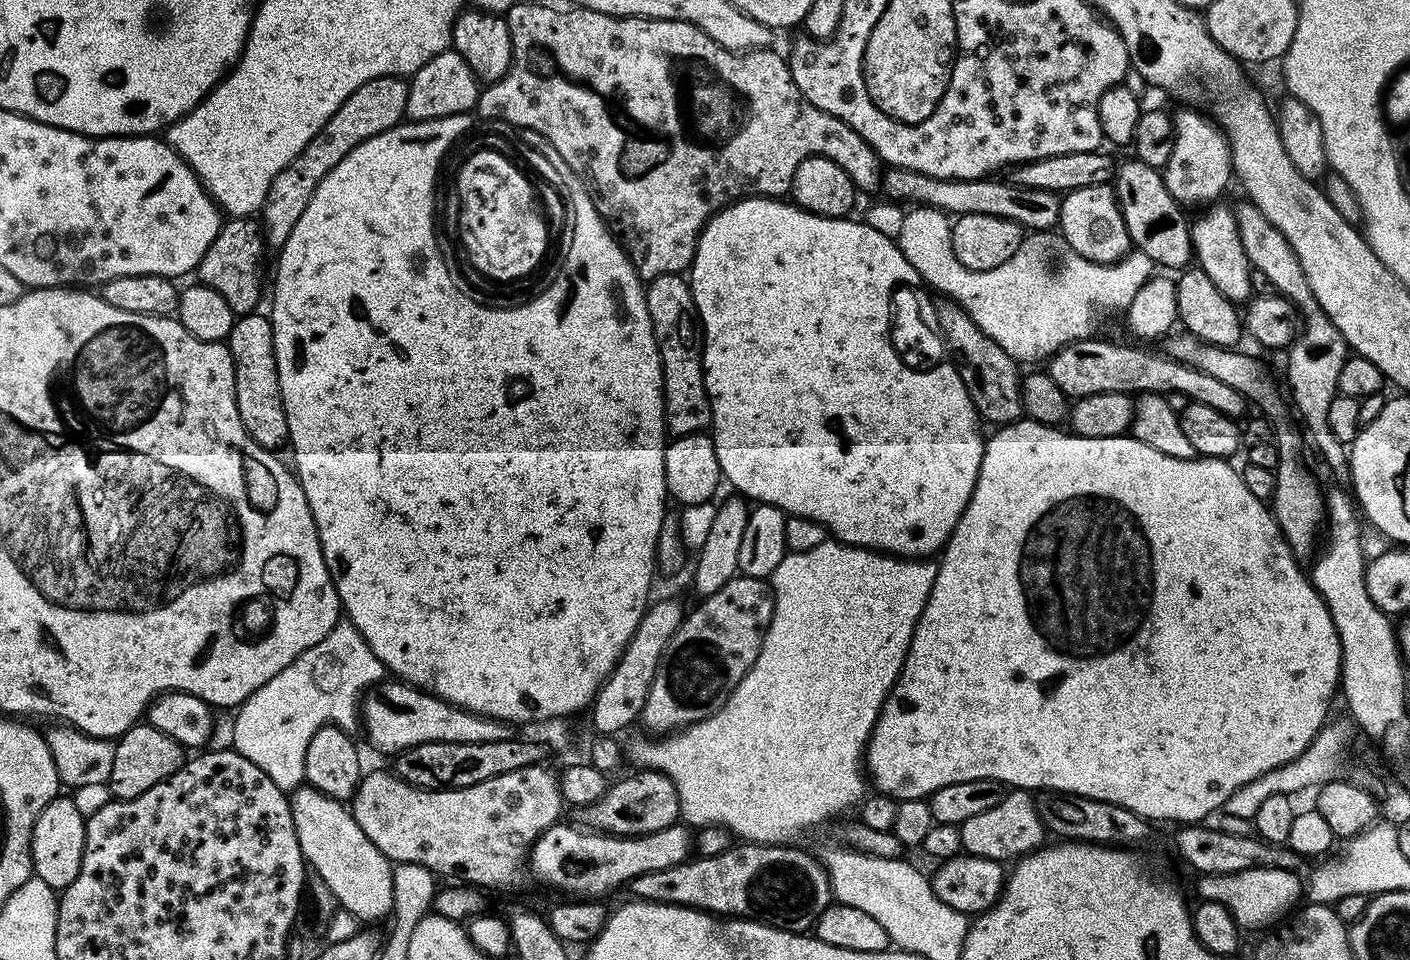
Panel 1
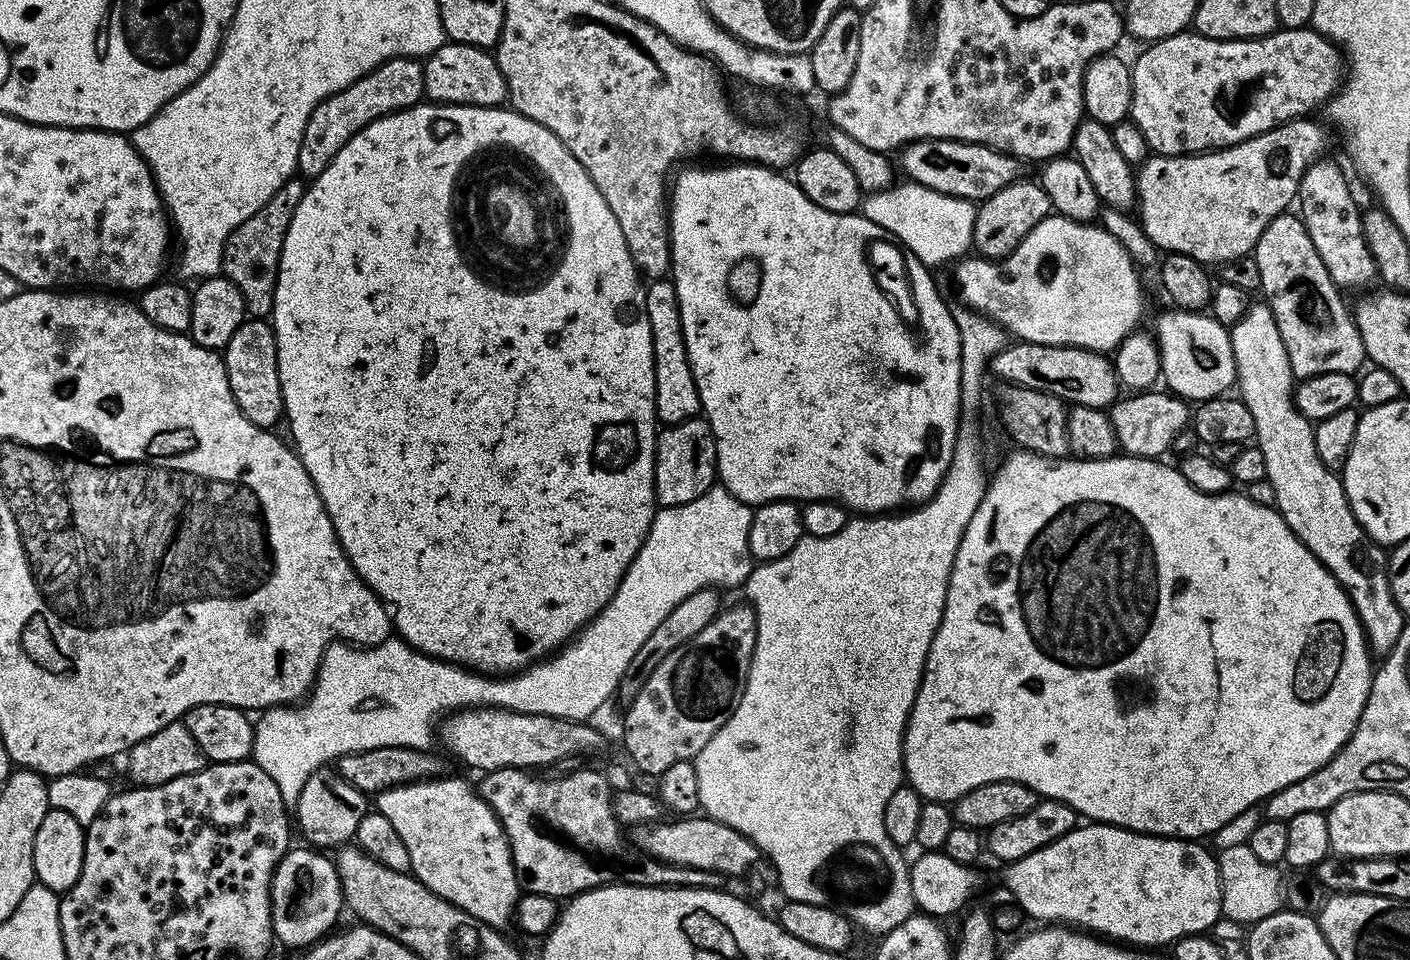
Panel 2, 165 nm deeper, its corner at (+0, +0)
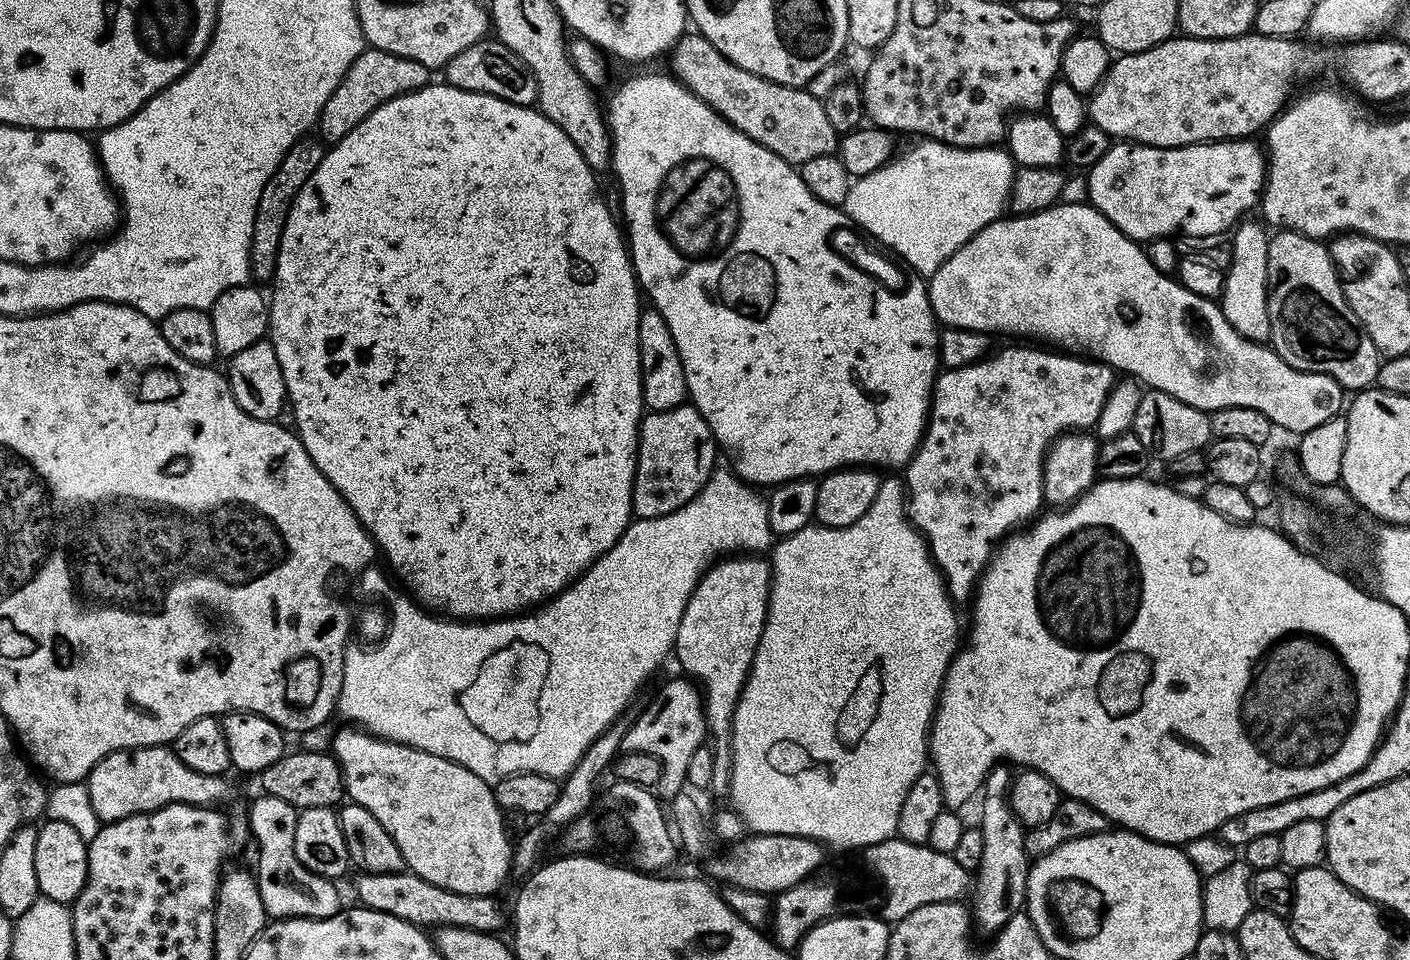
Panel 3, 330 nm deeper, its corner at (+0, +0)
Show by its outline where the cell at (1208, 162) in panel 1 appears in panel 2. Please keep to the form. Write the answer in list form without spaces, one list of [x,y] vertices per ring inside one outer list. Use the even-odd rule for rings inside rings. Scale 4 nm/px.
[[[1309,26],[1306,28],[1280,28],[1270,33],[1269,36],[1258,36],[1254,40],[1215,40],[1201,36],[1195,30],[1185,30],[1174,34],[1170,38],[1162,38],[1149,43],[1148,48],[1132,69],[1132,110],[1130,118],[1138,126],[1138,130],[1144,132],[1144,137],[1149,149],[1161,156],[1191,156],[1197,152],[1210,152],[1217,148],[1229,148],[1243,140],[1254,138],[1271,128],[1277,128],[1279,124],[1285,124],[1287,120],[1298,120],[1307,117],[1316,107],[1327,105],[1328,101],[1336,95],[1342,77],[1346,72],[1346,60],[1339,48],[1332,41],[1325,38],[1321,32]]]

